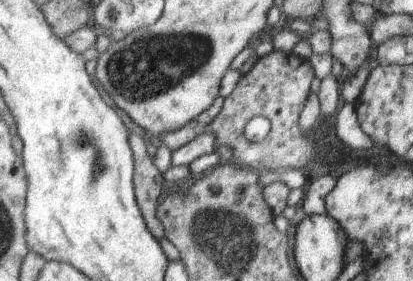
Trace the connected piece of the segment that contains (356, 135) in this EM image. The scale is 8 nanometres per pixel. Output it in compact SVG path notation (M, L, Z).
M345 103L335 115L335 135L354 152L363 153L373 147L373 141L365 134L356 117L355 104Z

